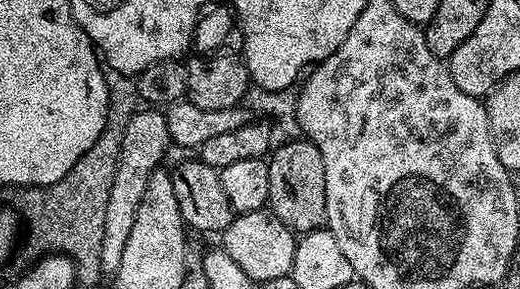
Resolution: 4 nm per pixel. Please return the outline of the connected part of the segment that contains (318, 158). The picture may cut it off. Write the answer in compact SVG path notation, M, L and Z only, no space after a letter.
M299 140L288 141L285 145L277 144L267 158L268 170L270 171L270 195L268 196L267 208L274 215L278 215L278 219L282 219L282 223L286 223L286 227L290 227L293 233L303 235L314 229L319 229L325 224L326 167L322 163L322 151L318 151L318 147L314 147L312 141Z

